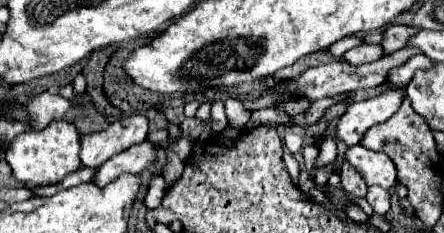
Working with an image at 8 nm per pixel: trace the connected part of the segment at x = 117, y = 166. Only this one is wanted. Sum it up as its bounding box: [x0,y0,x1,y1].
[92,142,156,186]

